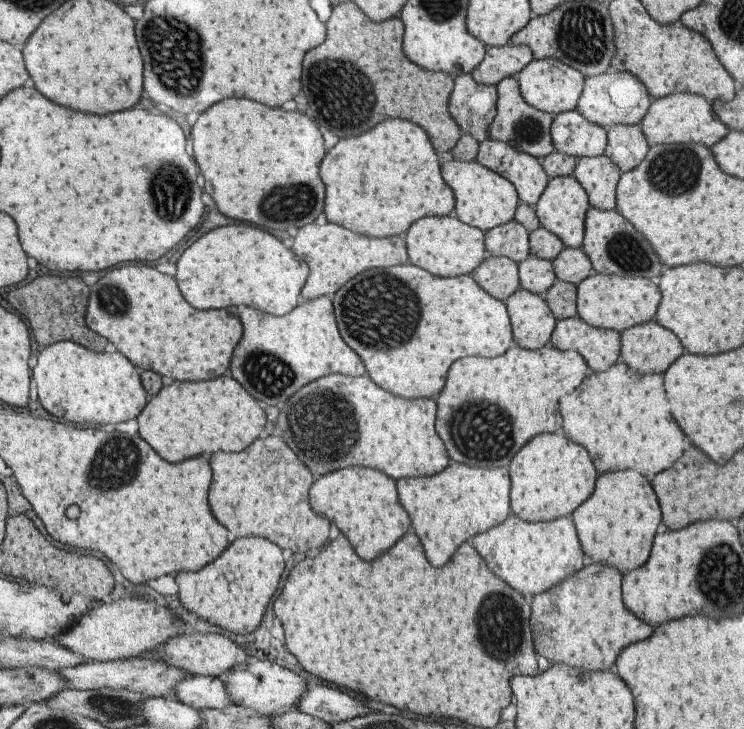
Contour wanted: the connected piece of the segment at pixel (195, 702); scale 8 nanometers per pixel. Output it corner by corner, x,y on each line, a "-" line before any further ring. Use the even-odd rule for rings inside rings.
190,675
182,678
174,688
174,698
197,709
220,709
228,704
234,705
226,682
216,676

